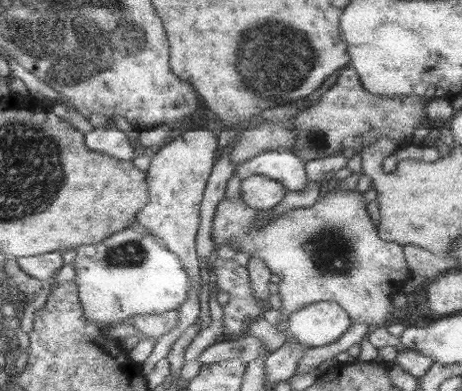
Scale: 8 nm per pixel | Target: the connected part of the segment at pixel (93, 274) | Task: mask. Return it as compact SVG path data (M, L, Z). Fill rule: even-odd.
M133 224L96 244L76 248L74 269L78 299L92 323L116 326L135 314L162 314L177 308L188 298L190 275L180 257L142 225Z

